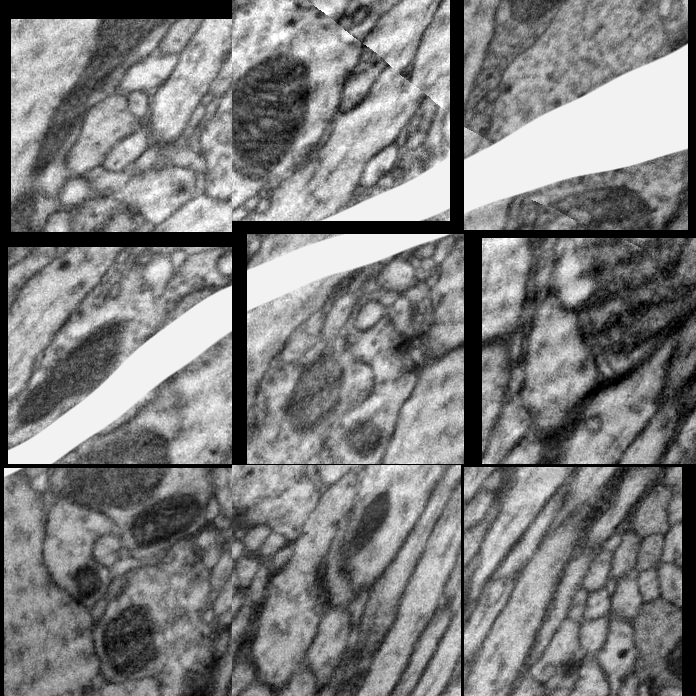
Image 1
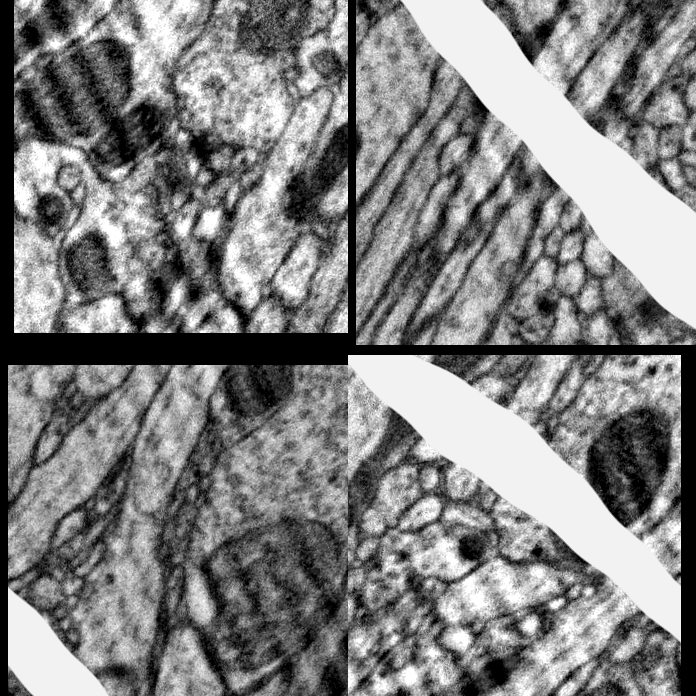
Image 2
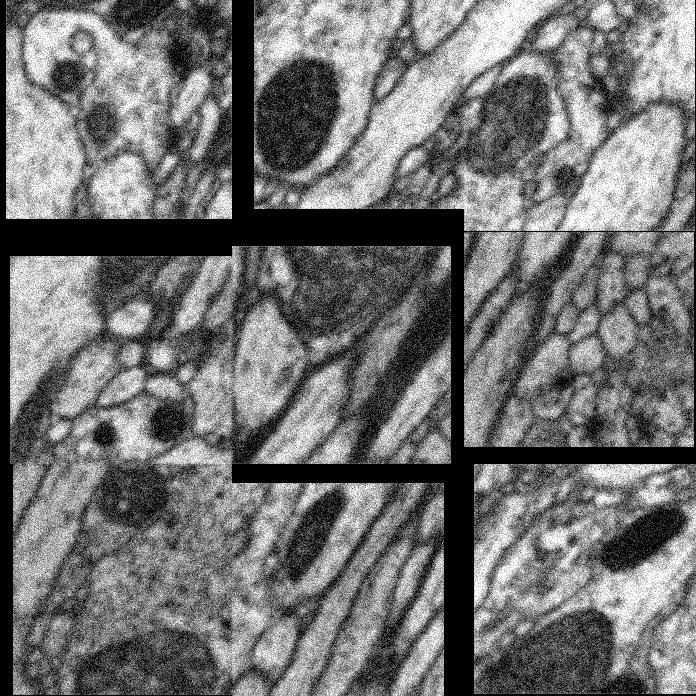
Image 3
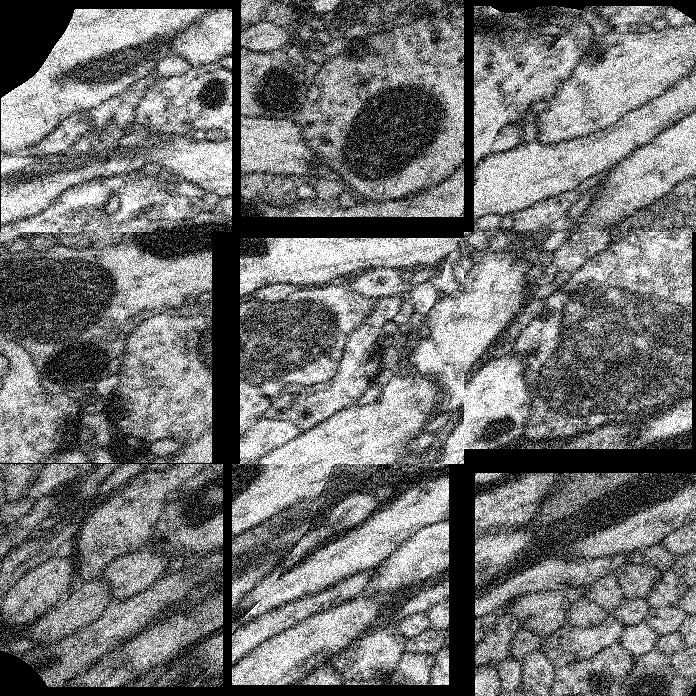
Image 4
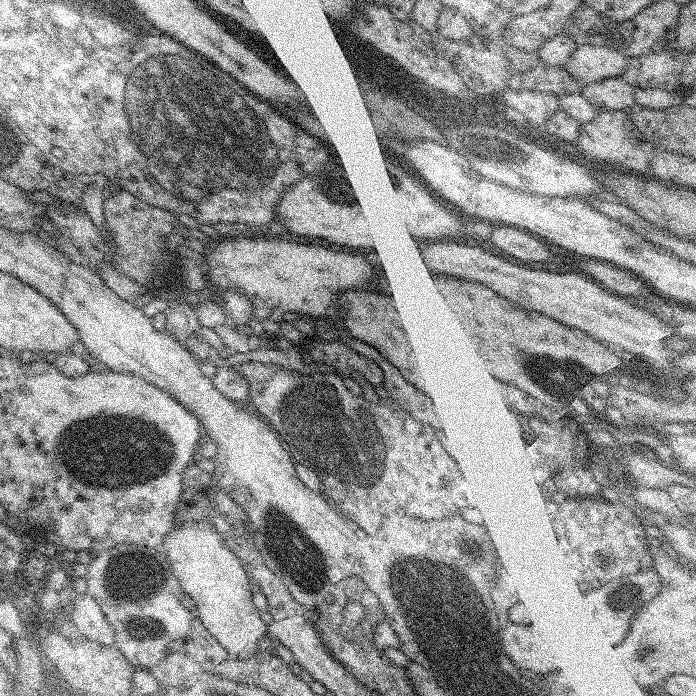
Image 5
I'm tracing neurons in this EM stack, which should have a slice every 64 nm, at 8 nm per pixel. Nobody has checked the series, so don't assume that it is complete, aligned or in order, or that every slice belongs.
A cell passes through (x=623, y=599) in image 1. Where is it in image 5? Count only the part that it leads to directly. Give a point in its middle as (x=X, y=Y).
(x=590, y=63)

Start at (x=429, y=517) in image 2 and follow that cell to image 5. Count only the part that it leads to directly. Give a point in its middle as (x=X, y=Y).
(x=92, y=622)

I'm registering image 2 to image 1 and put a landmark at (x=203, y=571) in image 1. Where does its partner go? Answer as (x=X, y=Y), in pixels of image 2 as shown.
(x=164, y=188)

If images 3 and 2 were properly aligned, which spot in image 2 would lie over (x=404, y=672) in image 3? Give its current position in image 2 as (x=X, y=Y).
(x=420, y=316)

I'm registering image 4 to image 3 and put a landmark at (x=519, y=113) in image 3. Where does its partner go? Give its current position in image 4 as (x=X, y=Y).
(x=297, y=334)

